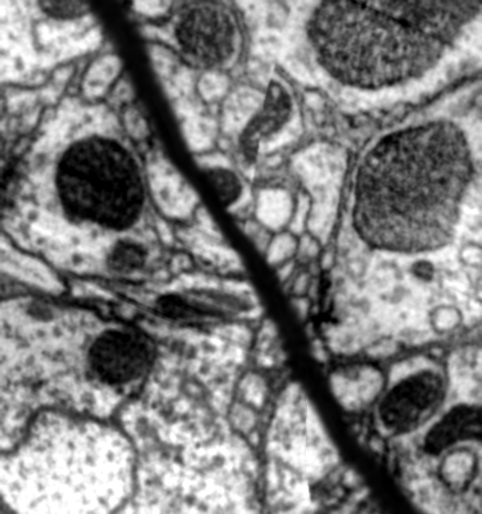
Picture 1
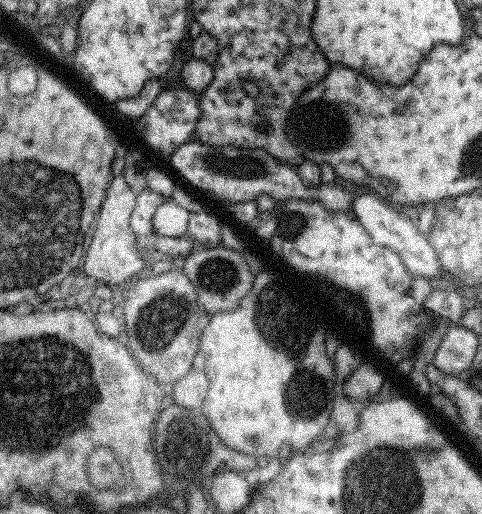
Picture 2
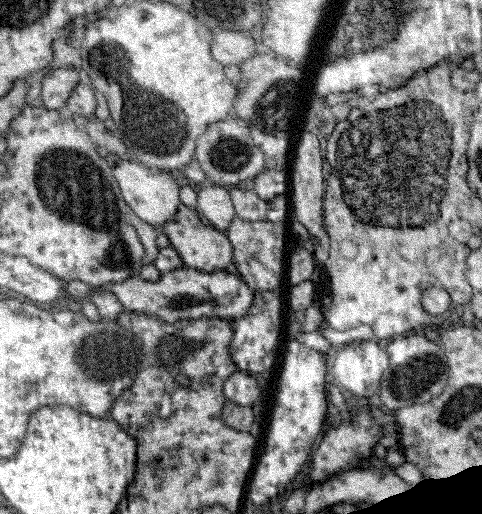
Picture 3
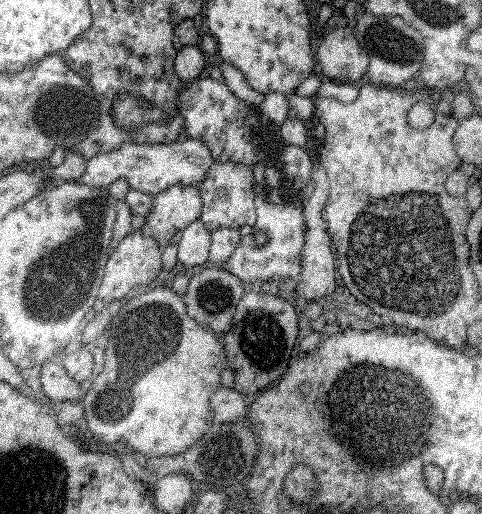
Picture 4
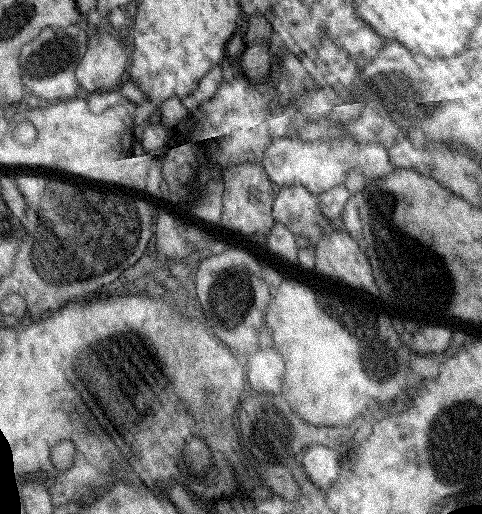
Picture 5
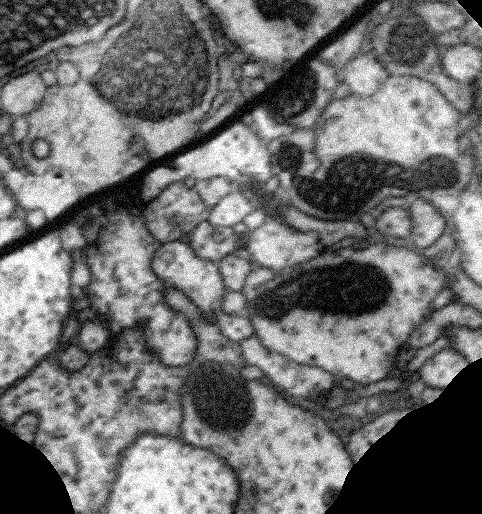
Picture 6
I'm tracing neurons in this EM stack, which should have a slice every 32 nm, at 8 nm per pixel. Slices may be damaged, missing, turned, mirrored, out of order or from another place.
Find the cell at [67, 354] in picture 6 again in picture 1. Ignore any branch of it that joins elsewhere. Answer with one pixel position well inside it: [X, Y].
[243, 419]

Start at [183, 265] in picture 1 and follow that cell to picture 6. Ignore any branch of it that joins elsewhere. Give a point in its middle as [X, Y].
[236, 270]

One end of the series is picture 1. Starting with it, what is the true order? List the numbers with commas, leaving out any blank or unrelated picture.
1, 2, 3, 4, 5, 6

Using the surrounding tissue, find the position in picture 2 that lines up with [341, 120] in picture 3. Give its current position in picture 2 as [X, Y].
[56, 284]

